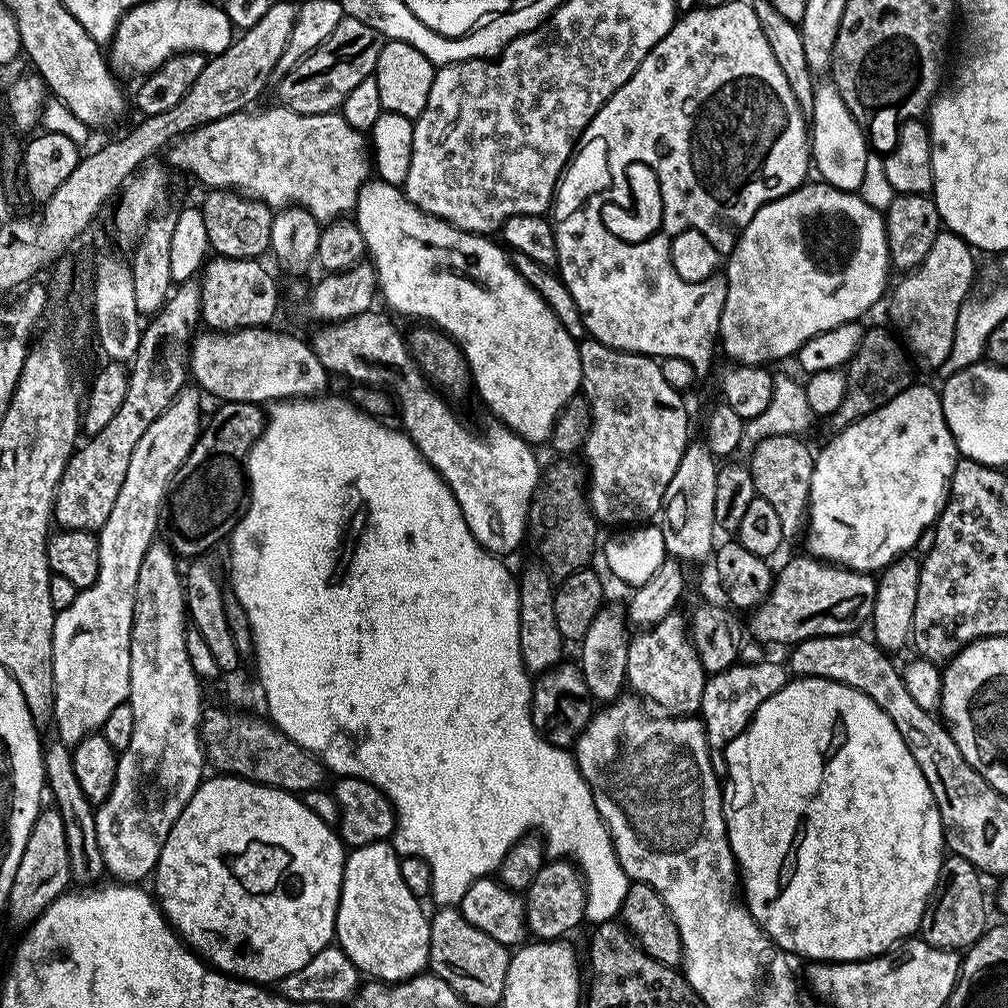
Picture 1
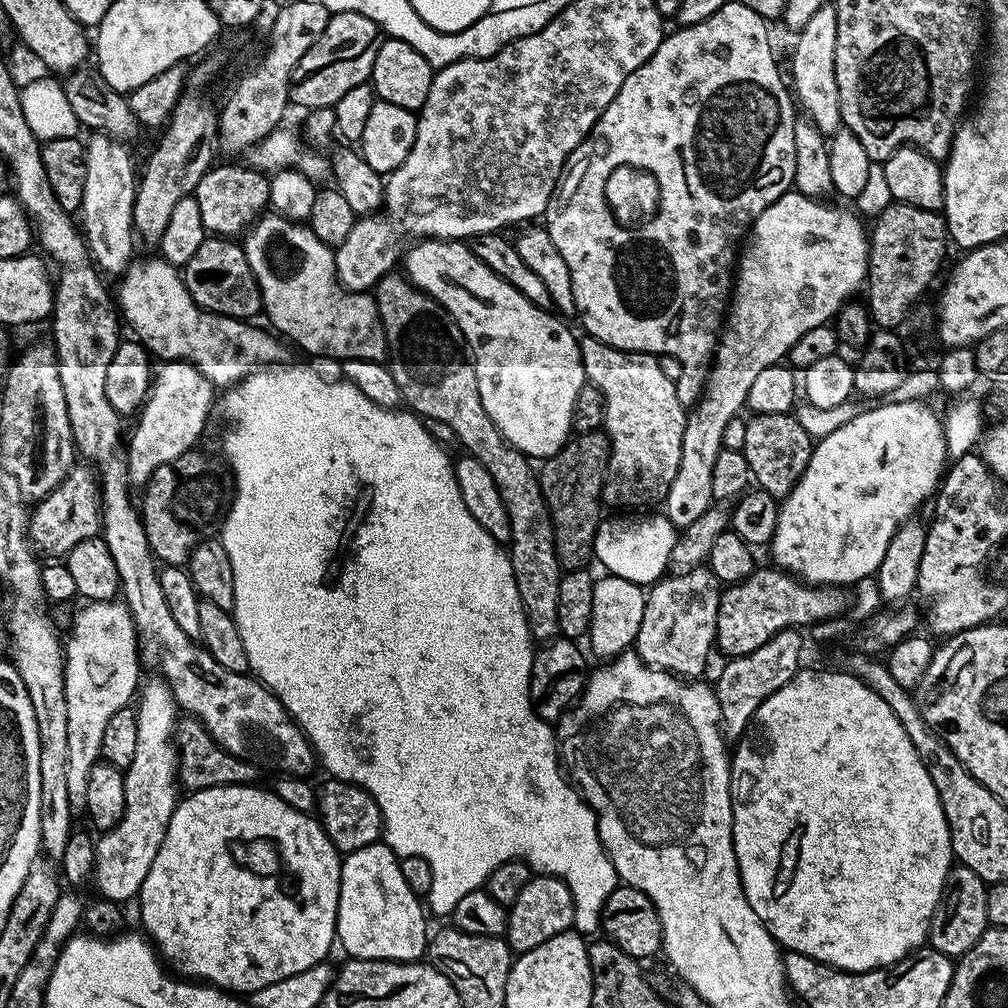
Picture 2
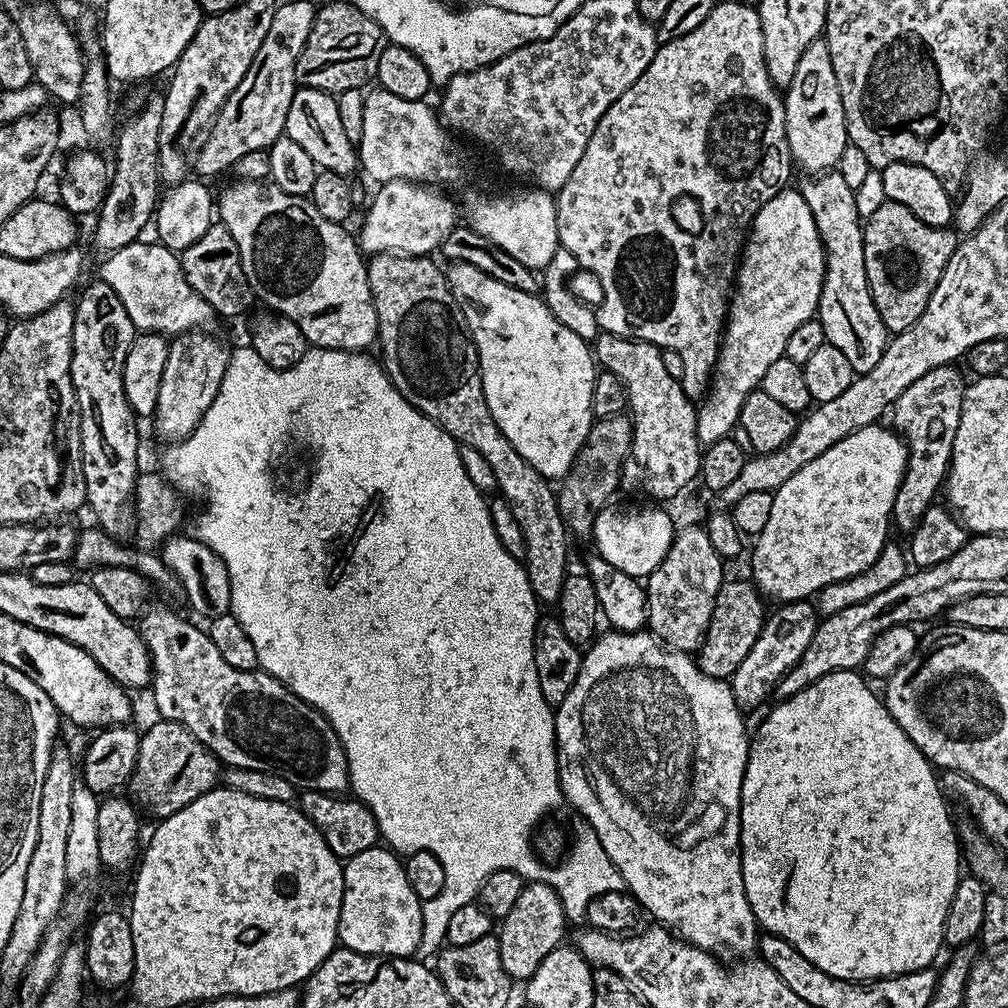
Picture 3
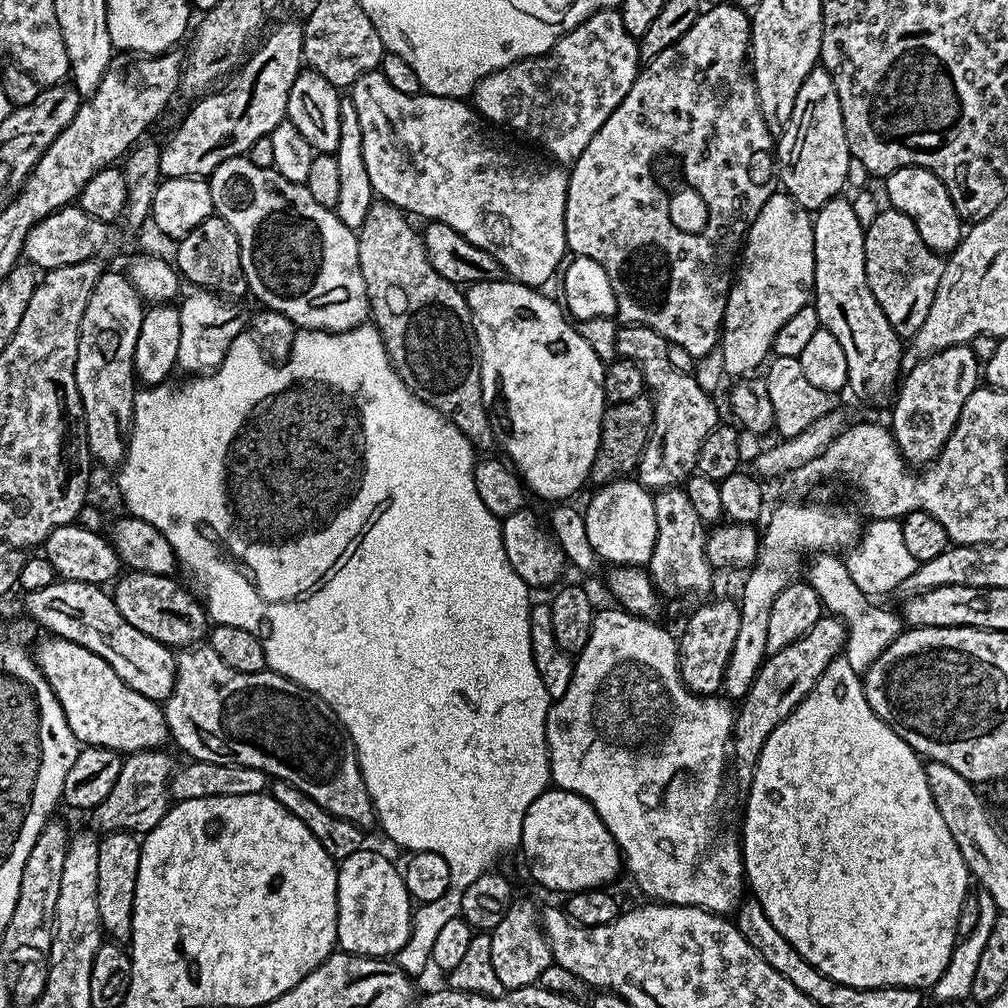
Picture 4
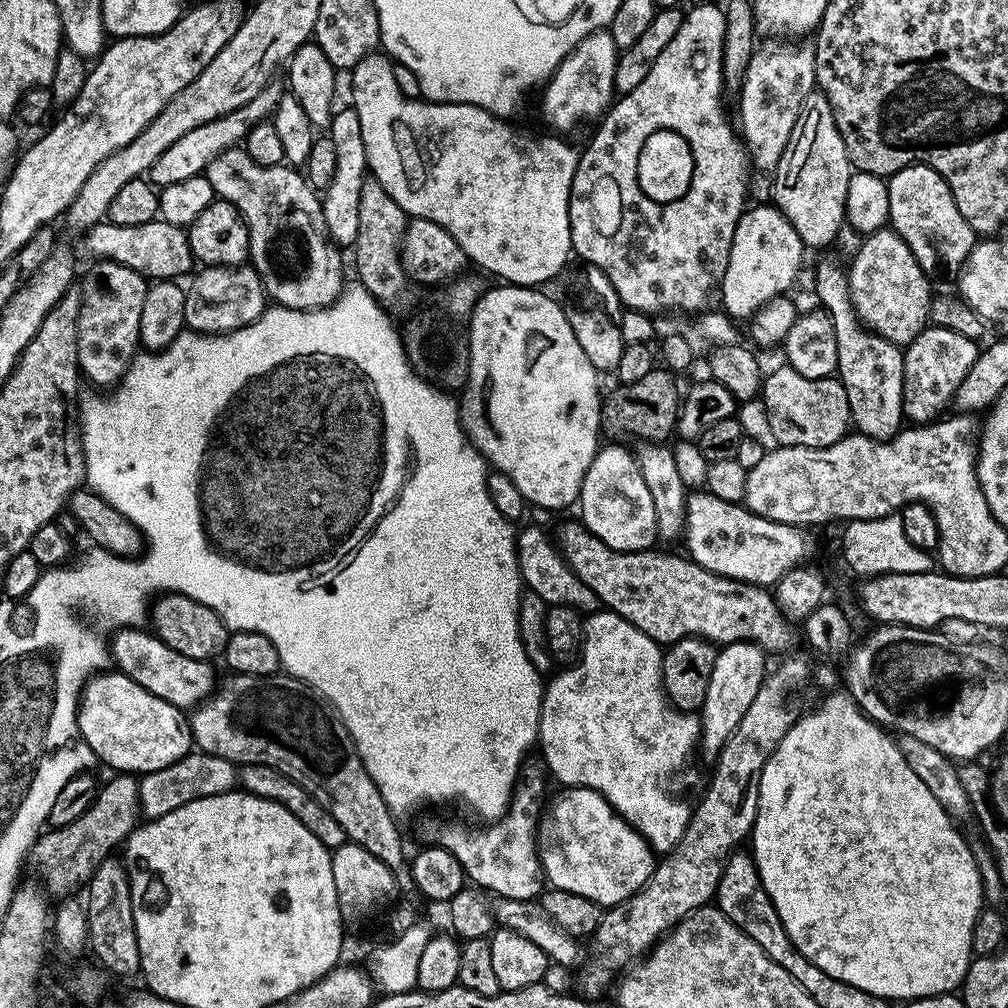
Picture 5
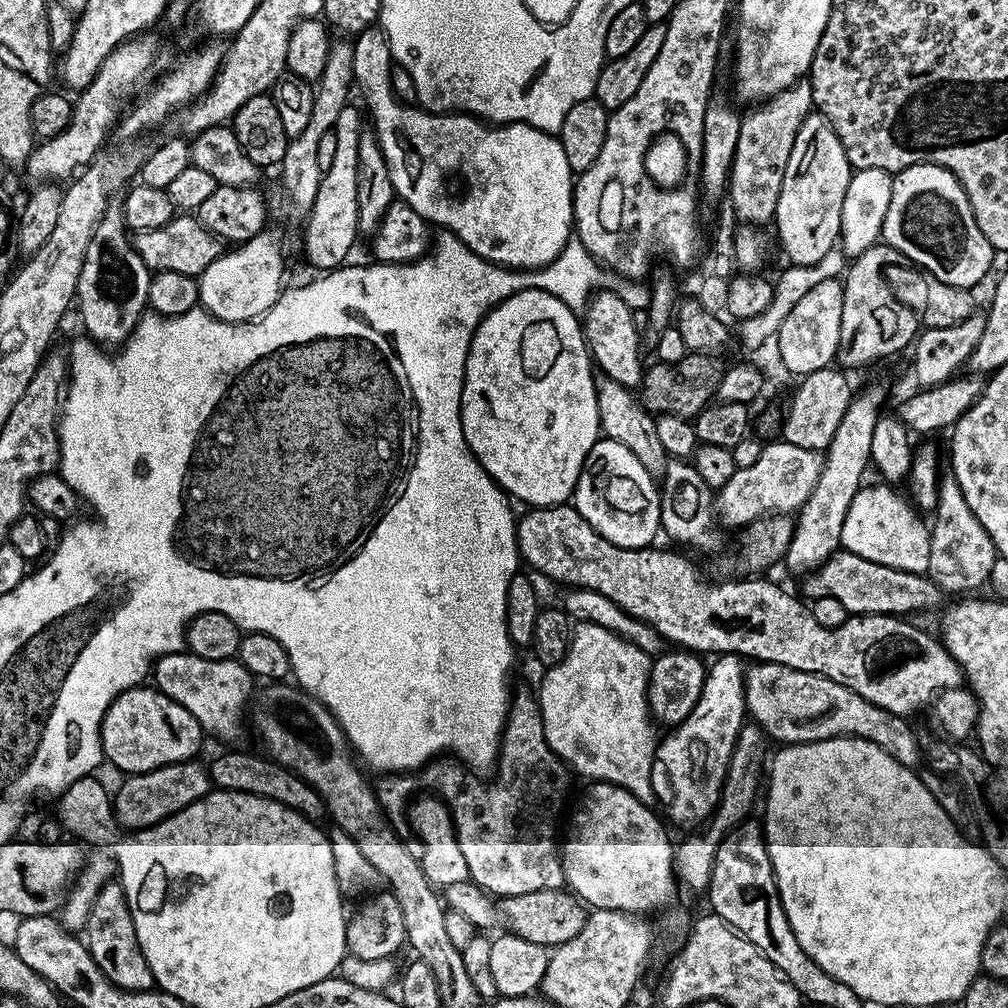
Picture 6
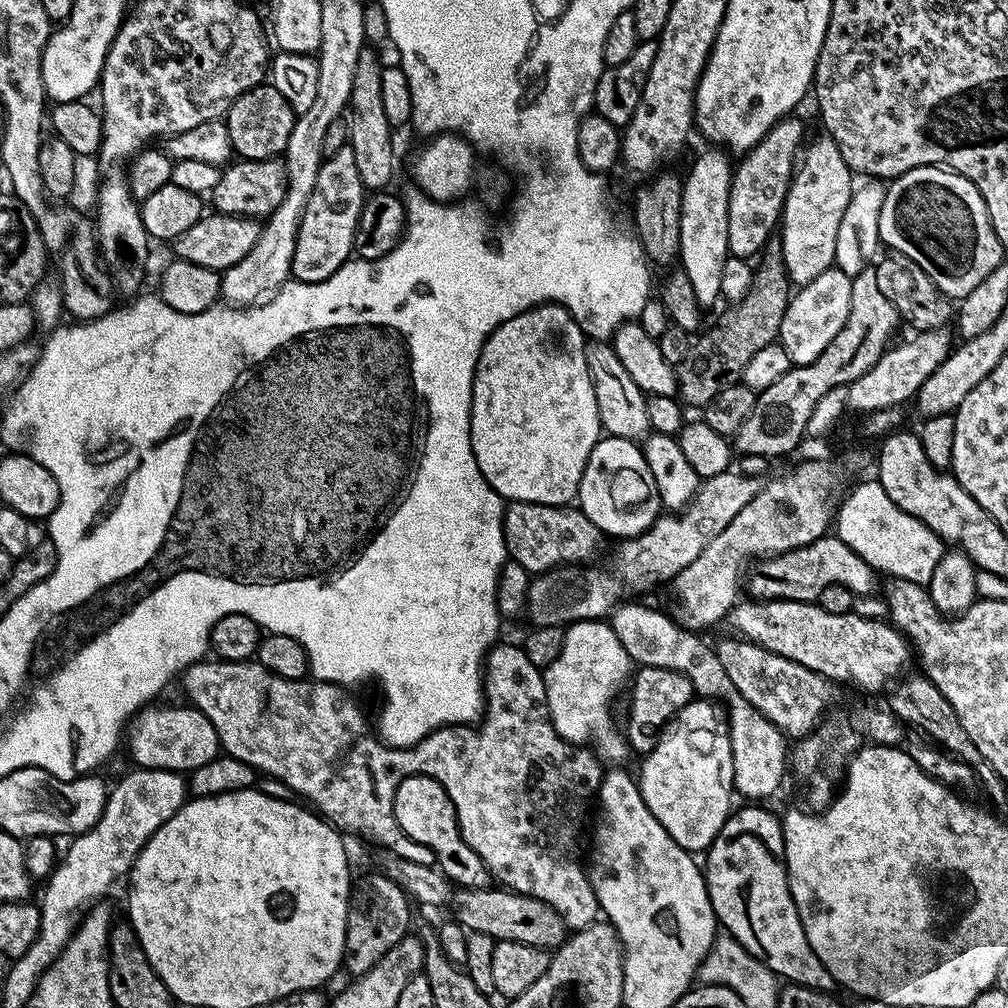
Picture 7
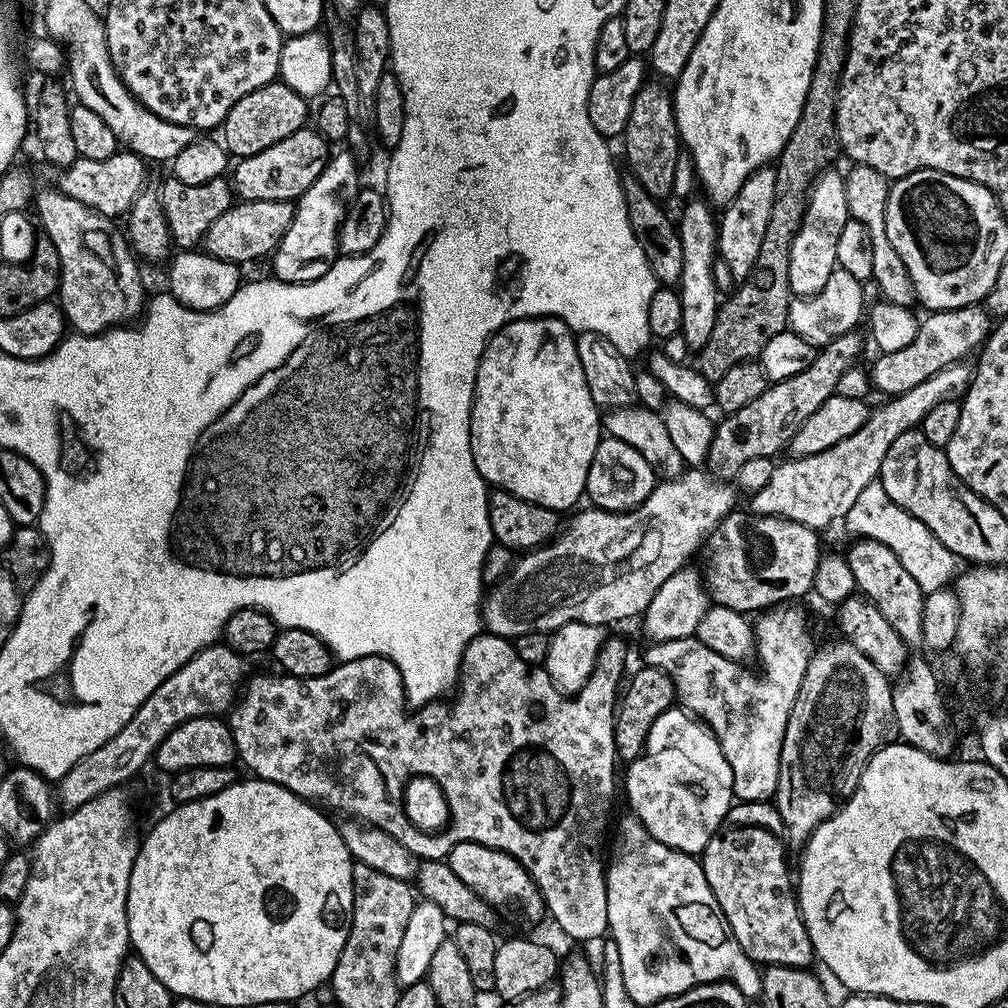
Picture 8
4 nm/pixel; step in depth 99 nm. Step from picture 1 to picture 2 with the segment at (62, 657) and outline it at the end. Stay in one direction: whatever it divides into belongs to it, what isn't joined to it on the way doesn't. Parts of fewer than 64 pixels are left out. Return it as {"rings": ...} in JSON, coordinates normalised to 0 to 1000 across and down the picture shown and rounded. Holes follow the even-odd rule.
{"rings":[[[169,357],[154,366],[147,396],[137,413],[139,419],[131,438],[125,440],[127,471],[132,481],[146,481],[159,462],[195,443],[194,436],[201,431],[210,409],[210,389],[211,381],[186,357]],[[118,594],[87,597],[75,611],[71,628],[63,639],[63,684],[65,685],[65,720],[68,752],[65,752],[65,780],[69,780],[69,800],[72,804],[85,803],[85,780],[89,776],[89,764],[100,753],[101,732],[105,719],[117,704],[128,701],[140,682],[140,648],[137,646],[137,630],[127,600]]]}

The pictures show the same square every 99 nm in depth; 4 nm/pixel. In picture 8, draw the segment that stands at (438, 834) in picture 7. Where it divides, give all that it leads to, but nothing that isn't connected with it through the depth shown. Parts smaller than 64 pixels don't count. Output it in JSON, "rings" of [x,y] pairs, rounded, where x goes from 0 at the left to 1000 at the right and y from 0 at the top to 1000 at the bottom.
{"rings":[[[449,837],[442,850],[442,855],[448,860],[450,867],[454,867],[454,871],[458,871],[458,875],[462,875],[462,879],[466,879],[466,883],[474,891],[478,891],[487,899],[493,910],[500,912],[501,909],[508,917],[532,917],[536,912],[541,912],[540,892],[536,890],[524,864],[510,850],[477,837]]]}

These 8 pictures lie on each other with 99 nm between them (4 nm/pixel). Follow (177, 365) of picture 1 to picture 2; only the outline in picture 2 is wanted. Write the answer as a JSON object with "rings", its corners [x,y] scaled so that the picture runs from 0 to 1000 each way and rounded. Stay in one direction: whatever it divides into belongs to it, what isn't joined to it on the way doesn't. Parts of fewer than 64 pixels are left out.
{"rings":[[[71,463],[60,483],[54,485],[31,505],[28,513],[28,534],[33,545],[41,553],[64,554],[69,550],[69,546],[73,546],[73,542],[77,542],[77,538],[94,536],[100,531],[99,478],[90,463],[79,463]]]}

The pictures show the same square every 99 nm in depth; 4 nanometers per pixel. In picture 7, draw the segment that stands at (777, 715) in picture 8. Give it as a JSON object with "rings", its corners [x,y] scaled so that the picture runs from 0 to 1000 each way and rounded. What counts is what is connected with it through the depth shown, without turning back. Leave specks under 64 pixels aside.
{"rings":[[[622,597],[612,599],[605,608],[605,618],[608,625],[613,629],[613,633],[621,645],[621,649],[632,660],[657,661],[661,665],[673,665],[673,669],[681,669],[681,673],[687,675],[687,685],[691,691],[697,692],[702,696],[715,696],[714,694],[719,694],[722,697],[722,718],[720,714],[720,725],[726,737],[729,785],[733,789],[735,786],[742,793],[739,795],[742,796],[758,796],[761,790],[768,789],[773,784],[774,777],[778,774],[778,766],[780,770],[780,759],[784,754],[783,739],[778,739],[780,731],[756,707],[748,704],[748,700],[744,700],[744,696],[740,696],[740,692],[736,692],[736,688],[732,688],[726,685],[726,678],[724,677],[724,673],[720,673],[720,665],[716,665],[716,657],[710,651],[709,642],[705,638],[701,639],[694,632],[697,630],[676,621],[672,616],[671,620],[661,608],[654,607],[651,603],[642,603],[639,599],[622,599]]]}

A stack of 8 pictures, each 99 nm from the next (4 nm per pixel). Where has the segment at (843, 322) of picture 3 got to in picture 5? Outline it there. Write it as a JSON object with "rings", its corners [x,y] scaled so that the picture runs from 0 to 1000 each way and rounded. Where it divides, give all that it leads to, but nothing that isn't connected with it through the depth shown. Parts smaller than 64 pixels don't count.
{"rings":[[[817,258],[811,264],[810,294],[813,297],[813,305],[820,310],[827,323],[831,339],[829,369],[843,399],[848,428],[869,437],[885,436],[894,428],[899,417],[896,348],[854,321],[845,303],[838,263],[833,263],[829,258]]]}

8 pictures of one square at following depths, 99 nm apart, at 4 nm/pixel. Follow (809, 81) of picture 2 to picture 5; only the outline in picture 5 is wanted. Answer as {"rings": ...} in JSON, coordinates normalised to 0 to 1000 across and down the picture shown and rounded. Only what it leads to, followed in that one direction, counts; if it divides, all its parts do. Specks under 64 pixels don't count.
{"rings":[[[808,89],[800,101],[796,101],[788,133],[784,133],[784,141],[764,183],[765,201],[780,215],[784,224],[792,228],[792,236],[796,236],[803,247],[823,241],[832,232],[833,225],[838,225],[839,188],[846,170],[823,101],[816,91]]]}

